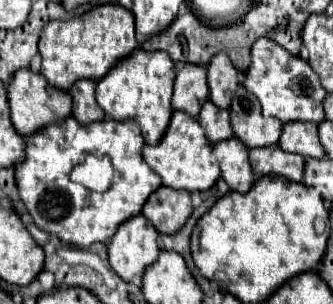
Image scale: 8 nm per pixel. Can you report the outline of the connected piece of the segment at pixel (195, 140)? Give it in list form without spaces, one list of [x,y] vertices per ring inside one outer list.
[[[180,110],[172,114],[172,120],[162,140],[156,146],[144,146],[142,156],[144,156],[144,162],[162,178],[162,184],[176,190],[188,190],[188,192],[208,190],[220,178],[218,160],[212,156],[212,146],[206,140],[202,126],[198,124],[196,118]]]

